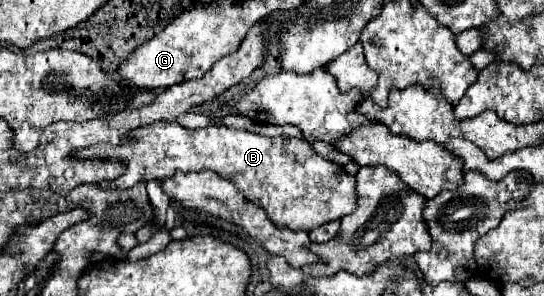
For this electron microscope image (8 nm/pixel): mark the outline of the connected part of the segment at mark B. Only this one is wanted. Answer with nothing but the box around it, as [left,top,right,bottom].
[73,122,357,232]

